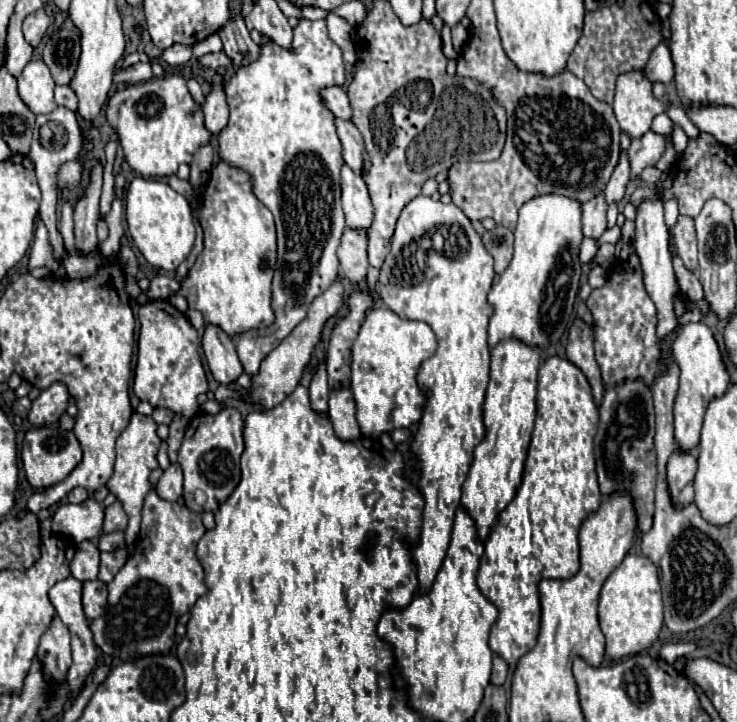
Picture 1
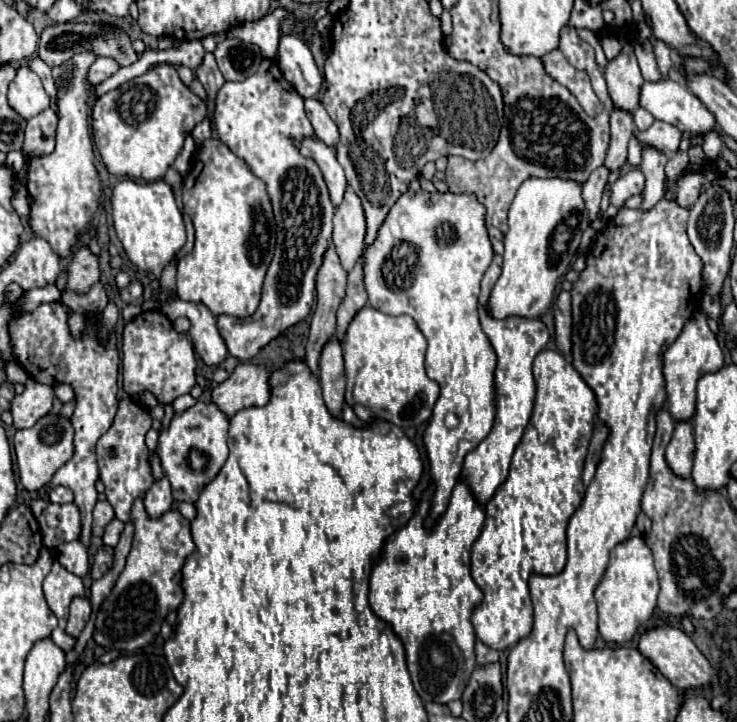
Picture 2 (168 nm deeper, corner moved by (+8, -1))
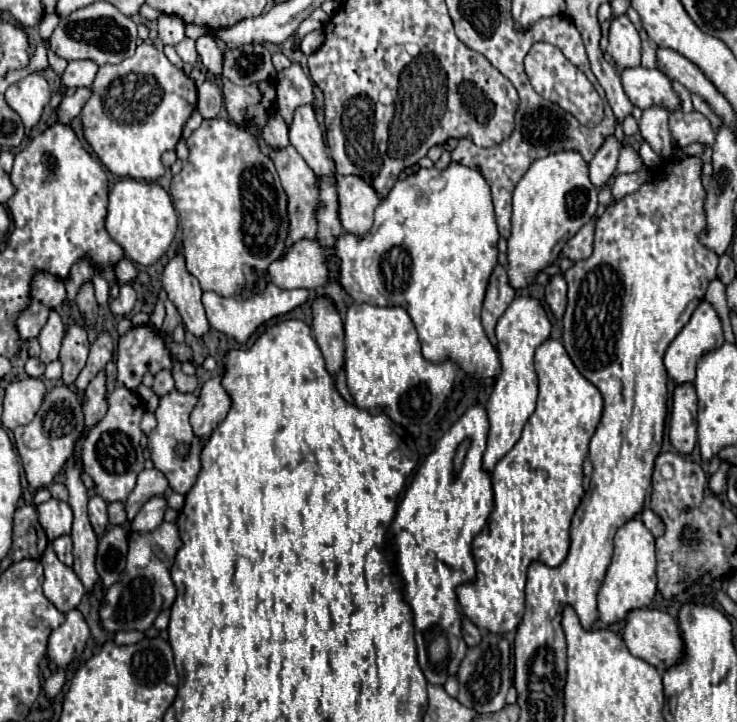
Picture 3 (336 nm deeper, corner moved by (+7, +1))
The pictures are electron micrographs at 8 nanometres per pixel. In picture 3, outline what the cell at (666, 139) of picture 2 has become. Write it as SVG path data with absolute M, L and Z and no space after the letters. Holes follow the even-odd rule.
M682 110L670 112L668 126L670 126L672 140L676 144L680 144L682 148L692 142L702 142L706 146L712 146L714 138L716 138L714 130L710 128L710 122L696 110L692 110L688 114Z

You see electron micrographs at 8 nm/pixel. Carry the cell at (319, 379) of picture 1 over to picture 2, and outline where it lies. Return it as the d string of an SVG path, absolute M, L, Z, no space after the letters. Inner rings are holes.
M333 242L329 244L327 252L323 254L323 264L317 272L317 310L313 314L313 320L311 320L311 330L309 330L309 340L307 340L307 346L305 346L305 360L309 364L309 368L313 372L319 370L319 356L321 356L321 350L323 346L333 338L335 334L335 328L337 328L337 308L339 304L343 302L343 296L345 296L345 288L347 288L347 272L343 270L341 262L339 262L339 256L335 252L335 246Z

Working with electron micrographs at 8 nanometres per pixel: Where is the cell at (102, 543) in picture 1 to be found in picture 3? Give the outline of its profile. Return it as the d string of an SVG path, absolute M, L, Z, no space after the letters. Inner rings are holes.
M112 502L108 506L108 516L110 516L112 526L126 526L126 512L124 512L122 502Z

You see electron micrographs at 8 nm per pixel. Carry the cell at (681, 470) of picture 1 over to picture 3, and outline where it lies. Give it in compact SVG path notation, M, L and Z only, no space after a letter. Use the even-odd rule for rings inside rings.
M676 386L670 418L670 444L680 454L692 454L696 446L696 410L698 402L694 386Z

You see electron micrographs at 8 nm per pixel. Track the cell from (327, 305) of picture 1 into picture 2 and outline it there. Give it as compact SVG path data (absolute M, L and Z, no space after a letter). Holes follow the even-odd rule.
M237 364L229 378L213 388L211 402L225 416L249 406L265 406L269 402L269 370L265 366Z

